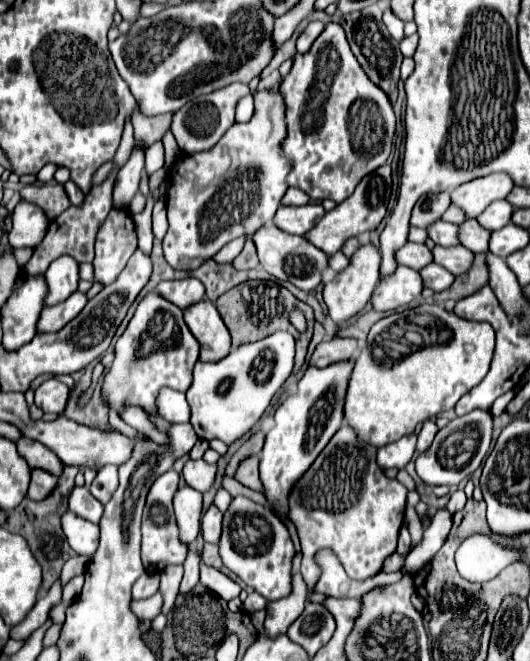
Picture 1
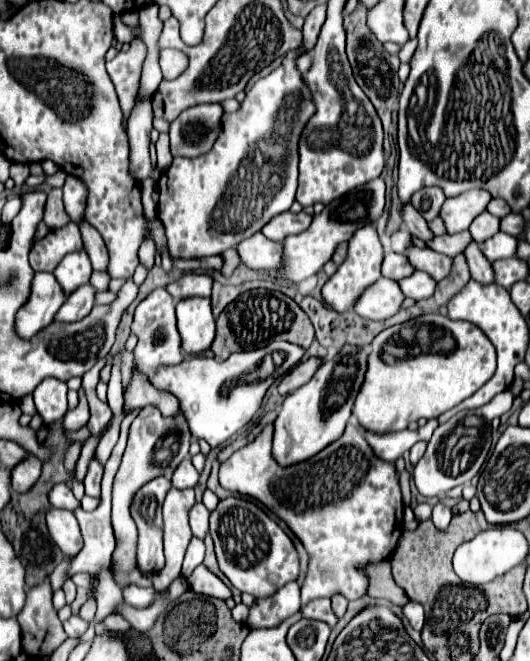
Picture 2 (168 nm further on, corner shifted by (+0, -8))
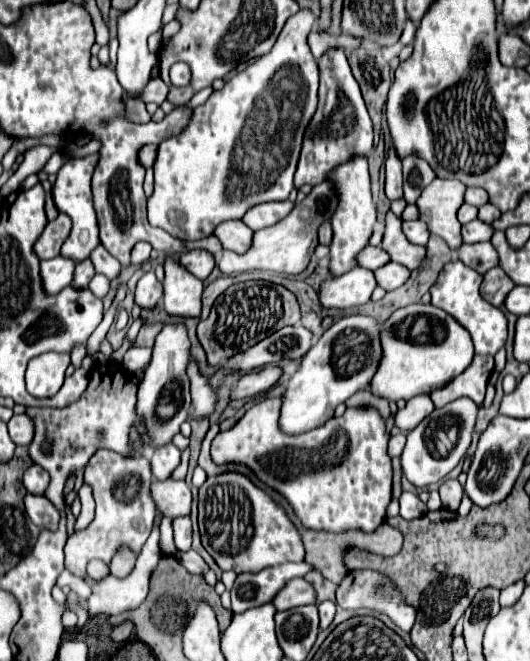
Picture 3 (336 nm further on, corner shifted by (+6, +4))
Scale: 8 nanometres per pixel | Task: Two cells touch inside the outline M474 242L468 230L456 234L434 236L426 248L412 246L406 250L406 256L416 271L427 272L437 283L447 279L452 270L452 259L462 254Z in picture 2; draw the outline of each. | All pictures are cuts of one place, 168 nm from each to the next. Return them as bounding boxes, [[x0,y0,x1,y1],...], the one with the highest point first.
[[426,230,474,259],[406,246,452,283]]

